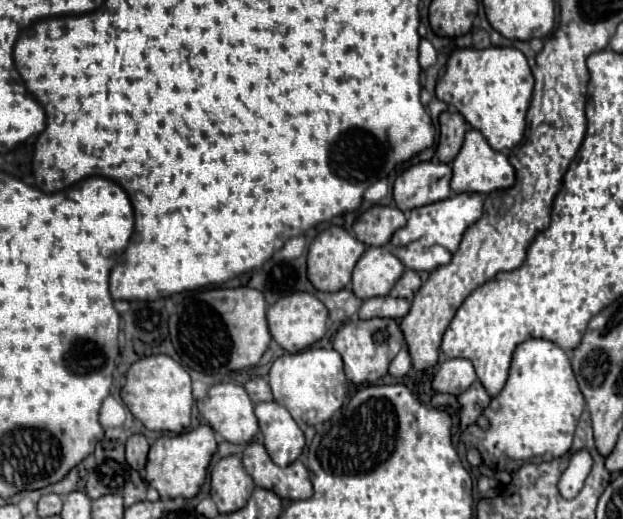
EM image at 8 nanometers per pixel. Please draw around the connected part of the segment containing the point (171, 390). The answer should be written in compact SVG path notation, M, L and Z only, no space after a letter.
M151 355L135 361L127 371L127 383L121 389L121 399L129 407L135 419L153 431L181 433L191 421L191 377L181 363L169 355Z

